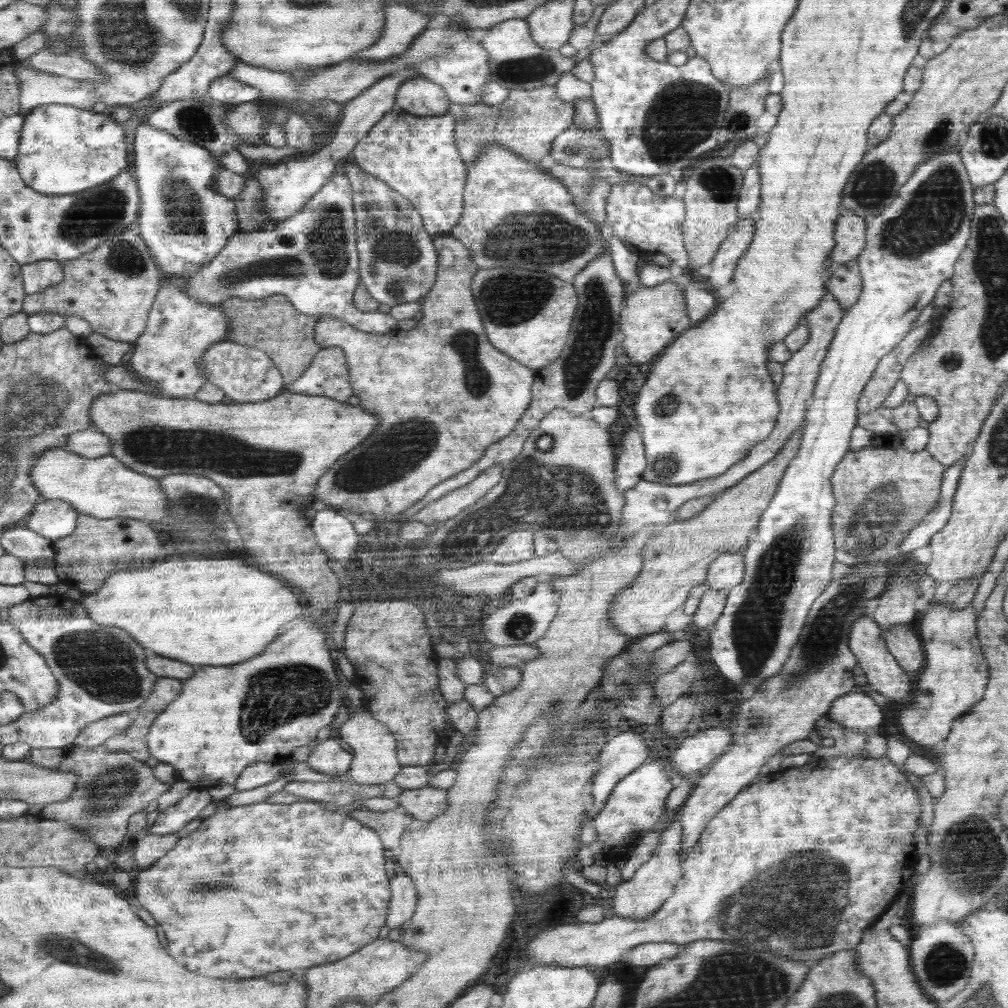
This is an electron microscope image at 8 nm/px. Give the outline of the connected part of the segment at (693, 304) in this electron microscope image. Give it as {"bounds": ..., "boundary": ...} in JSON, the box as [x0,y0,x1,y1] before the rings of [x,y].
{"bounds":[672,274,720,325],"boundary":[[[684,274],[672,279],[683,288],[684,294],[687,295],[687,314],[692,322],[698,325],[714,313],[720,299],[716,298],[708,282],[693,281]]]}

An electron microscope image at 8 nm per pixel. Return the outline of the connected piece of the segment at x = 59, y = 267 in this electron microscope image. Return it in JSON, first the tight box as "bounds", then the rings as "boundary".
{"bounds":[23,260,66,295],"boundary":[[[56,260],[23,265],[23,274],[25,288],[29,295],[42,293],[66,280],[64,263]]]}

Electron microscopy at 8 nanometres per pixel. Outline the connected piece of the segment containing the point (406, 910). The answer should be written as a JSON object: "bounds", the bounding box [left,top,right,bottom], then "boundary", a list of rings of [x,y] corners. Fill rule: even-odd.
{"bounds":[388,871,419,928],"boundary":[[[398,871],[392,878],[392,914],[388,914],[388,928],[403,928],[415,914],[419,890],[410,875]],[[418,896],[418,898],[416,898]]]}

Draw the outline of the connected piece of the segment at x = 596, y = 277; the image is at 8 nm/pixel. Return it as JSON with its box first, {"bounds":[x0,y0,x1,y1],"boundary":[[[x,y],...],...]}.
{"bounds":[402,250,626,520],"boundary":[[[605,250],[600,258],[592,262],[587,269],[584,269],[574,278],[575,289],[579,295],[579,306],[568,337],[570,340],[567,341],[567,346],[563,349],[563,354],[558,360],[536,372],[530,408],[524,412],[512,432],[490,446],[487,452],[484,452],[484,456],[476,461],[470,469],[466,469],[462,473],[456,474],[455,477],[448,478],[436,485],[422,501],[416,502],[415,505],[404,511],[402,520],[412,520],[421,508],[474,481],[483,470],[490,469],[494,465],[505,465],[514,461],[522,452],[527,438],[538,428],[548,413],[560,409],[571,411],[572,414],[585,415],[590,412],[590,408],[594,409],[594,404],[596,404],[594,390],[596,390],[598,382],[606,379],[606,374],[614,366],[614,360],[616,360],[614,350],[622,340],[620,323],[622,322],[622,306],[626,300],[626,292],[624,292],[622,280],[616,276],[617,272],[614,272],[615,266],[612,264],[608,250]]]}

